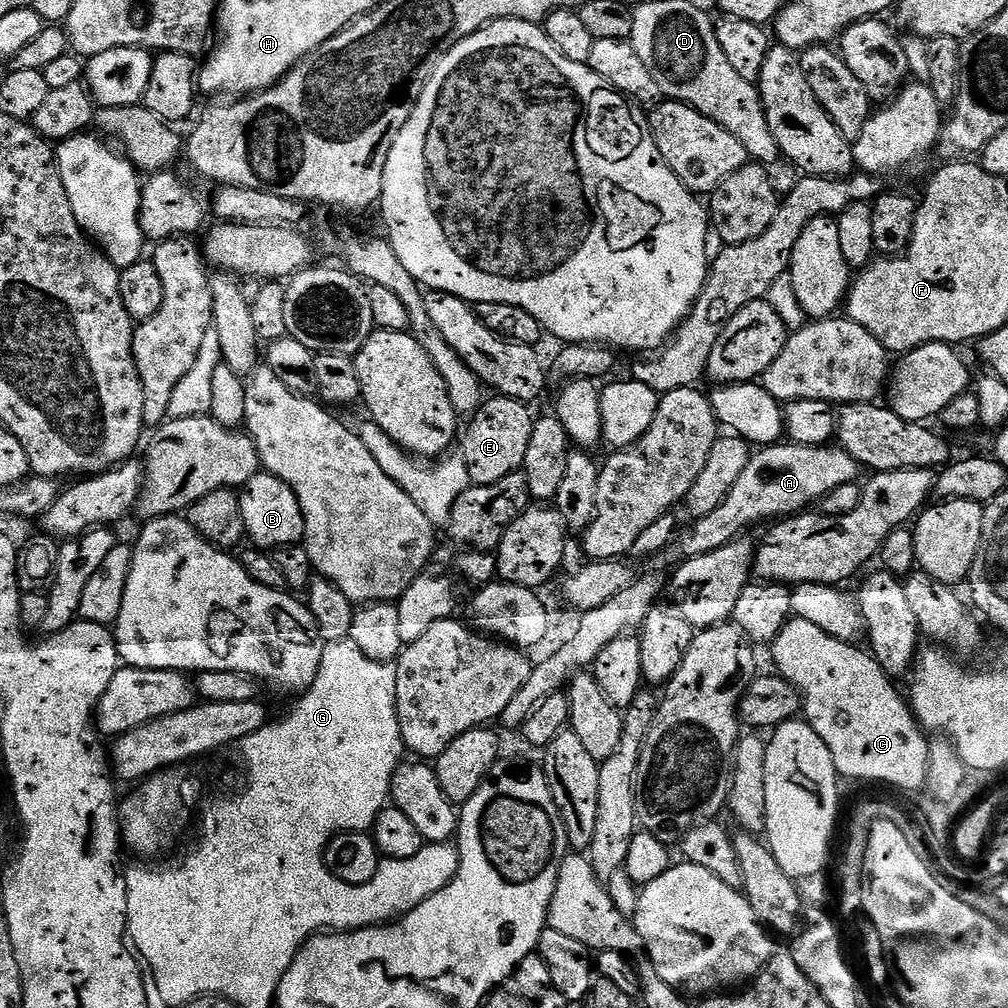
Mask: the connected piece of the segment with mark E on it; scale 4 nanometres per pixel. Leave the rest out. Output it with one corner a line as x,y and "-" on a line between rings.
496,394
485,399
480,409
471,413
469,420
472,421
468,429
462,432
462,455
473,485
493,484
506,478
506,474
514,474
523,469
534,423
534,415
528,408
531,407
525,401

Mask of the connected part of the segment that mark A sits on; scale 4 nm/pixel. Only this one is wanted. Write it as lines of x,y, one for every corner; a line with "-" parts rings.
777,442
761,447
749,455
746,470
742,470
738,482
734,482
722,506
718,506
706,516
699,517
693,528
688,528
685,532
683,529
671,545
670,553
672,552
676,562
710,554
747,533
744,531
751,524
760,524
763,520
771,521
773,518
791,517
815,505
830,490
857,483
861,479
860,472
862,473
862,465
859,461
839,446
815,448
791,442

